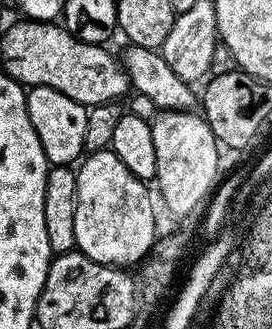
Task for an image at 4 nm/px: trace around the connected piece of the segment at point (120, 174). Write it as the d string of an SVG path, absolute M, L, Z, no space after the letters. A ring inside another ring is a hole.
M110 149L89 154L77 166L76 172L77 252L101 265L137 266L150 253L156 238L154 205L146 190L149 189L147 182L132 175Z

